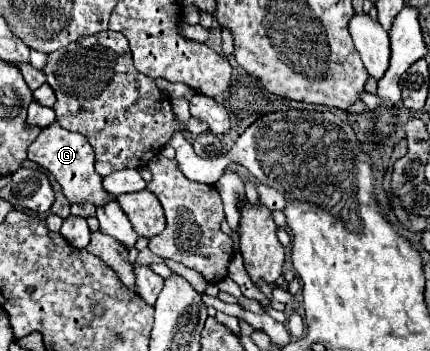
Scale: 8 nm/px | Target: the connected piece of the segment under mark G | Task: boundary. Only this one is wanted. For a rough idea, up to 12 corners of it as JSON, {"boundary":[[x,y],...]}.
{"boundary":[[54,123],[28,147],[28,159],[54,175],[70,205],[102,207],[94,149]]}

